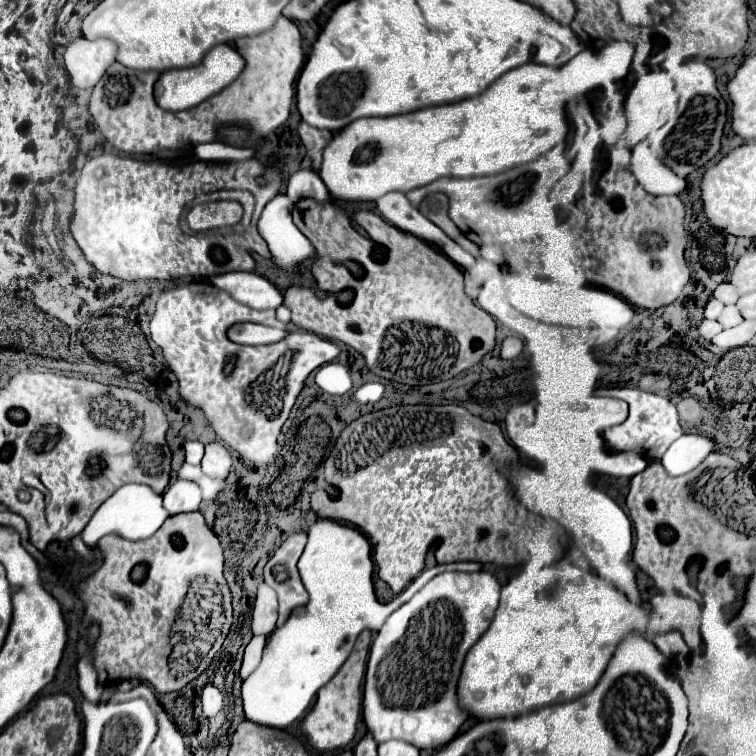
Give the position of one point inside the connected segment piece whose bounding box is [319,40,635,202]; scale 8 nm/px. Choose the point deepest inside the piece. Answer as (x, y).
(517, 119)

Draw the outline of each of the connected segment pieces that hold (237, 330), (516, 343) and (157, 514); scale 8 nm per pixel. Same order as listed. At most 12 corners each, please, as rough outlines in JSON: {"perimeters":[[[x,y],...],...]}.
{"perimeters":[[[235,324],[229,340],[237,344],[273,344],[287,330],[263,324]],[[505,338],[501,358],[517,358],[523,350],[519,338]],[[125,484],[79,536],[153,536],[171,514],[145,484]]]}

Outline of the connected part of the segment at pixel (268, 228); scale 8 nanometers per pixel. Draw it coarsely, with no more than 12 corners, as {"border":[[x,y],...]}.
{"border":[[279,193],[265,206],[259,234],[271,262],[289,276],[315,254],[293,224],[295,204]]}

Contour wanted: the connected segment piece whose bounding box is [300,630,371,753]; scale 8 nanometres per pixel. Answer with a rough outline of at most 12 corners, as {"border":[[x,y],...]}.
{"border":[[371,630],[301,720],[319,752],[347,746],[361,716]]}

